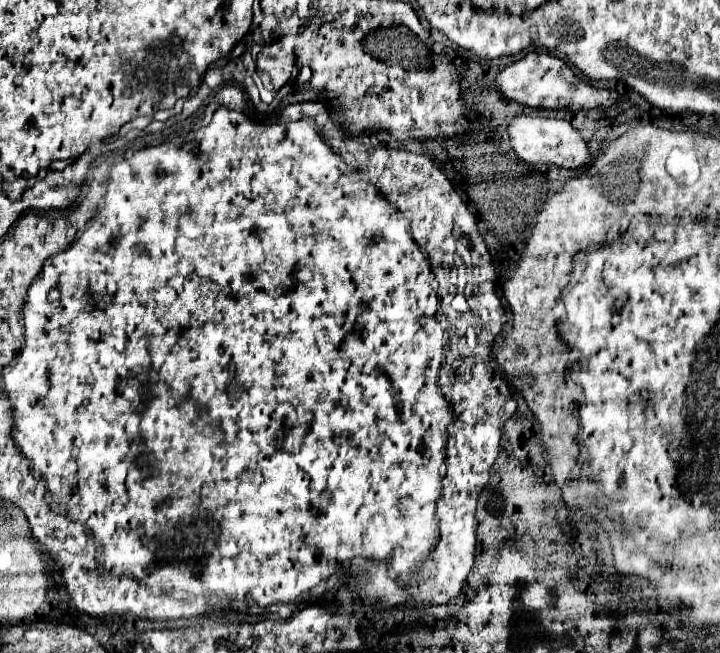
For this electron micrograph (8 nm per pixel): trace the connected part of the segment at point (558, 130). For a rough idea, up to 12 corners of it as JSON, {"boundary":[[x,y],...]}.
{"boundary":[[517,117],[507,127],[529,163],[569,171],[591,165],[567,121]]}

